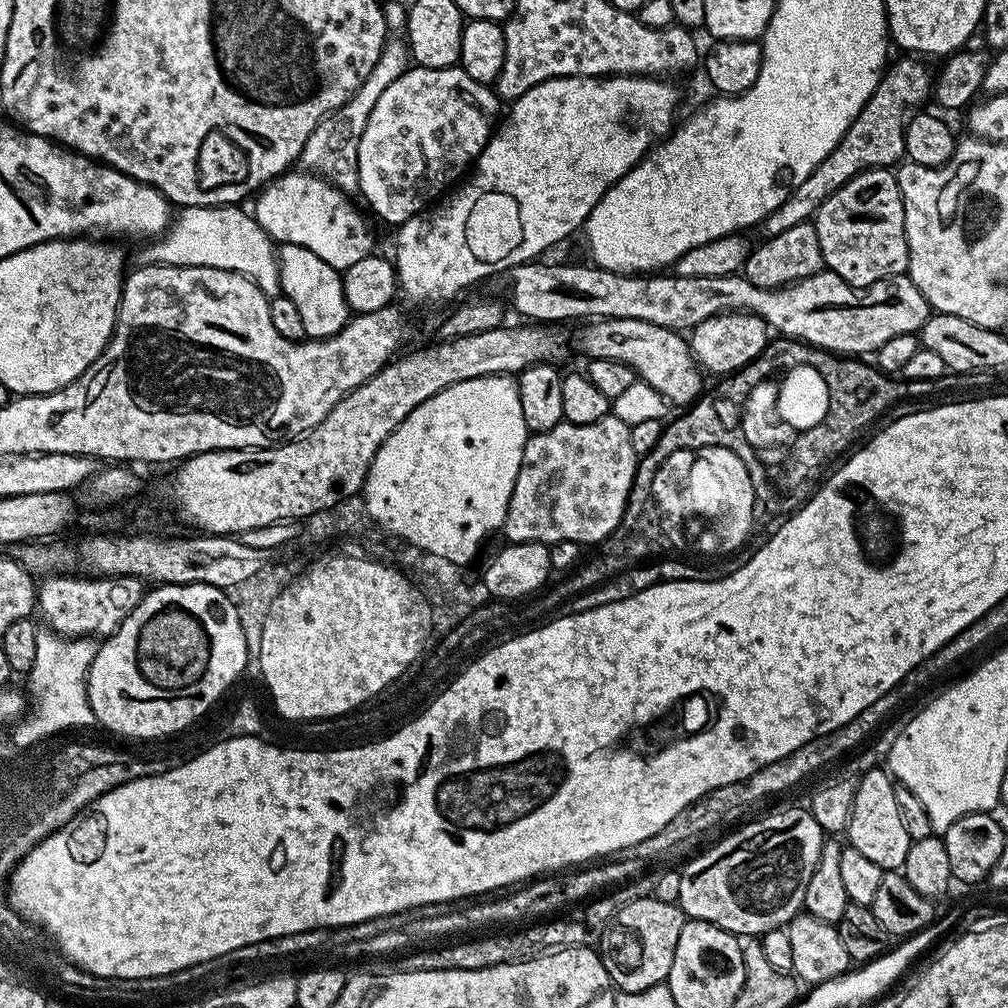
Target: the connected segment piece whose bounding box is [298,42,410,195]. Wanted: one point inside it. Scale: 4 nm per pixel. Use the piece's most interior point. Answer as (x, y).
(332, 149)

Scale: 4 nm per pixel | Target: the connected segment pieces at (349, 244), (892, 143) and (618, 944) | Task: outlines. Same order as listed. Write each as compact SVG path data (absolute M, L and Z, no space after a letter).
M296 171L277 176L255 197L254 215L265 234L280 244L301 244L337 270L373 255L372 232L363 214L348 201L347 194L320 176Z
M904 58L908 60L900 60L889 63L883 76L881 76L878 86L874 90L874 94L870 94L870 98L862 106L862 110L858 114L858 118L854 118L854 122L846 130L846 134L838 142L838 146L834 146L834 150L826 158L822 158L819 166L810 174L810 178L806 178L806 182L802 182L802 186L798 186L786 198L786 202L782 202L782 206L778 206L778 210L774 210L762 222L763 235L765 237L774 234L782 234L782 230L790 230L790 226L798 226L805 222L811 221L816 215L816 211L822 206L822 202L826 202L826 198L830 198L830 194L834 194L842 186L846 186L846 182L850 182L850 178L854 178L859 172L866 172L870 168L886 168L896 166L905 159L904 155L904 125L906 123L906 111L904 108L912 108L908 110L916 110L921 107L920 104L924 99L931 97L934 92L934 72L927 68L925 61L920 58Z
M652 894L639 896L617 910L608 928L600 935L598 951L604 963L603 971L610 974L613 985L620 992L640 992L667 981L685 919L679 903L662 902Z

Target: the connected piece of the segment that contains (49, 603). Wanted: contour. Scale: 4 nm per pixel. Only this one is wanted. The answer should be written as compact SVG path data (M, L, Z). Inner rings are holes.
M57 574L49 576L38 588L38 612L44 615L49 629L65 638L107 638L118 630L118 626L138 606L146 591L145 581L136 576L101 576L89 578L84 574Z

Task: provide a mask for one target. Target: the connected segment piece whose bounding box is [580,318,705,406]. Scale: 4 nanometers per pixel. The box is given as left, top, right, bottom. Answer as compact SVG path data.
M634 318L597 319L585 328L588 329L580 336L580 348L588 360L613 360L630 366L637 377L658 390L669 405L692 406L701 399L705 377L692 356L689 341L681 333Z

